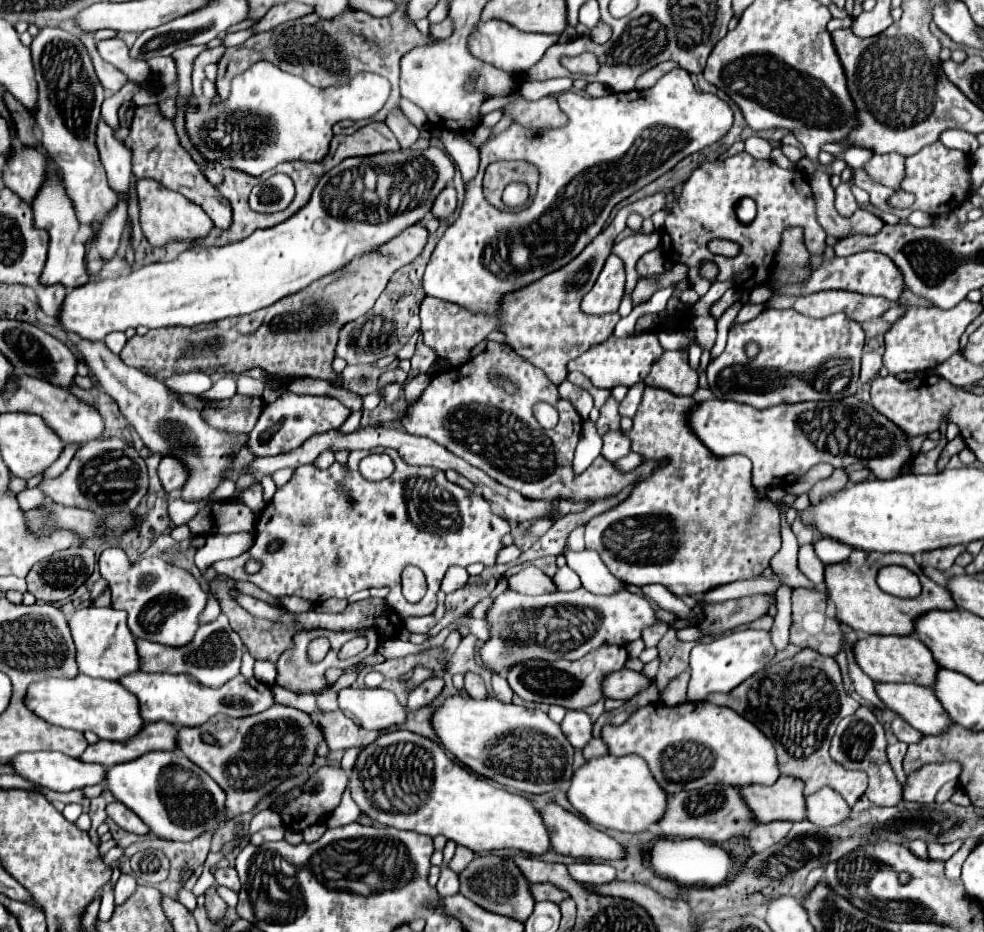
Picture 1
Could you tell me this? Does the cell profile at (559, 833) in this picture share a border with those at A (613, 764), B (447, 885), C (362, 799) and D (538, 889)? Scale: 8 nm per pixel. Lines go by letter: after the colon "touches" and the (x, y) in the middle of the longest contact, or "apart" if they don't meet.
A: touches (590, 822)
B: apart
C: touches (547, 828)
D: apart

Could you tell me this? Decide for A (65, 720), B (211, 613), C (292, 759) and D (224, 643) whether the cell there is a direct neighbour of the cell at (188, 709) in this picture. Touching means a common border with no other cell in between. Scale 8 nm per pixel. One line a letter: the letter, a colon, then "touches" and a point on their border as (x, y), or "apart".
A: touches (136, 698)
B: apart
C: touches (227, 716)
D: touches (193, 677)

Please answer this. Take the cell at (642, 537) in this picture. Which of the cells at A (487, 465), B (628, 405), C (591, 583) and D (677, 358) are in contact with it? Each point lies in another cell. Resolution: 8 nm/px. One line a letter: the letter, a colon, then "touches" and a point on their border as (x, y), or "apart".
A: touches (646, 477)
B: touches (639, 402)
C: touches (608, 567)
D: touches (668, 391)

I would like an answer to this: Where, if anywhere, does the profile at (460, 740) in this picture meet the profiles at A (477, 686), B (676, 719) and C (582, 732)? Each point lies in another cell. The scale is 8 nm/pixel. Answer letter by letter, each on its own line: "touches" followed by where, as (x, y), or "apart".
A: touches (475, 698)
B: apart
C: touches (567, 738)

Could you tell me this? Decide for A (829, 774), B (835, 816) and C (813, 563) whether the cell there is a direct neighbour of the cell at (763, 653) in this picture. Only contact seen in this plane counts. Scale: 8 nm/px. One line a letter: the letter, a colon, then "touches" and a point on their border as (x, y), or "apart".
A: touches (737, 684)
B: apart
C: apart

